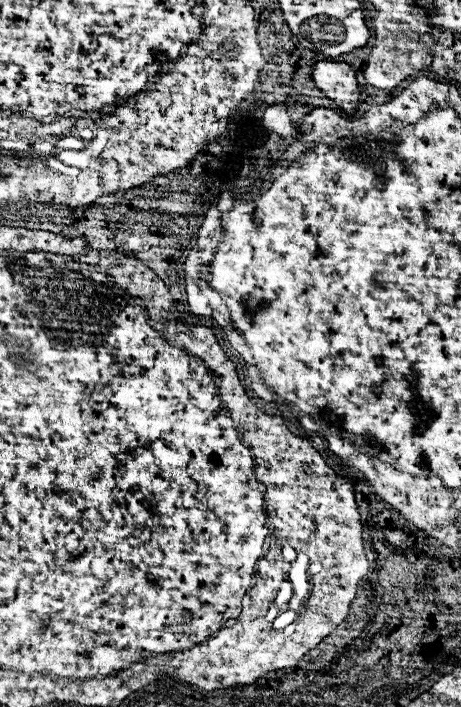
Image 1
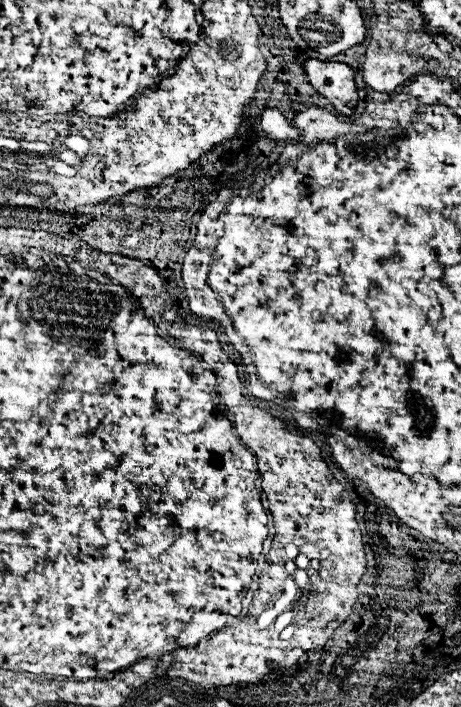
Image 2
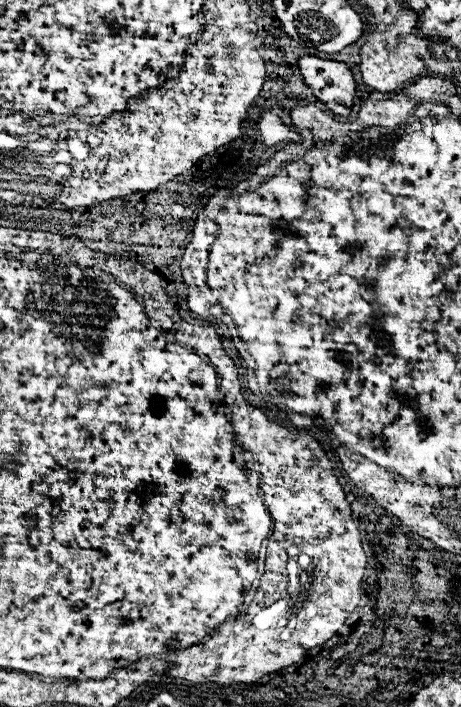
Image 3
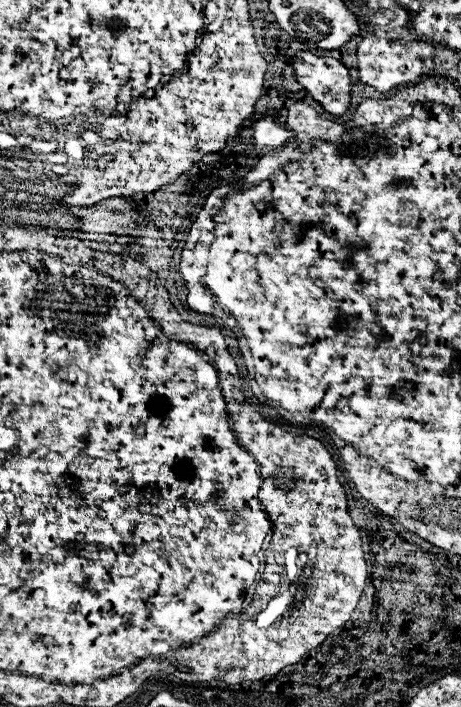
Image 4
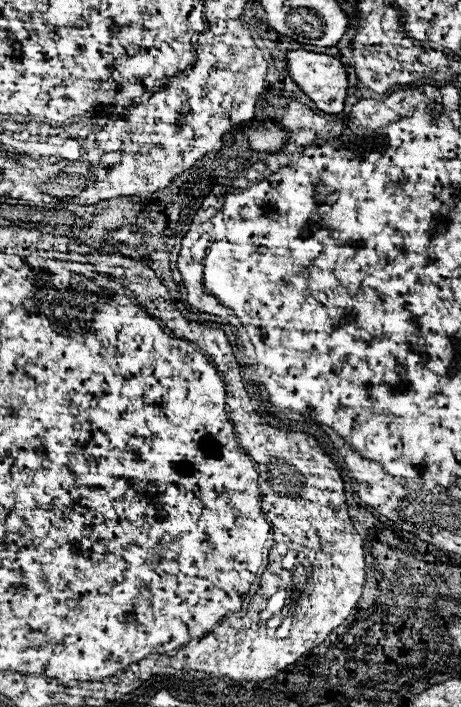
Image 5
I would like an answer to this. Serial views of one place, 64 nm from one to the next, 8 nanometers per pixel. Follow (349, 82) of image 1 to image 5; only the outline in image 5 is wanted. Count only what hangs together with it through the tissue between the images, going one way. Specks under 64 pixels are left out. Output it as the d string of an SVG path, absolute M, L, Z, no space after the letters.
M292 50L288 52L288 66L292 80L304 90L306 96L310 96L316 106L326 114L340 114L344 110L346 90L348 90L348 78L342 62L328 54L316 54L306 50Z

